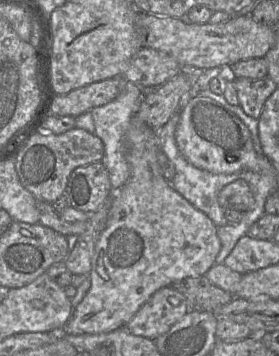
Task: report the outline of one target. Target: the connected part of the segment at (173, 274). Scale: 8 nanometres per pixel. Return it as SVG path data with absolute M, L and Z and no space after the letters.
M135 114L131 118L130 127L124 138L125 157L131 168L131 175L127 182L110 197L110 209L108 212L107 226L102 231L96 245L92 257L92 266L90 271L91 288L74 309L72 317L63 328L63 333L72 335L81 334L100 334L108 333L116 329L125 327L128 322L134 317L138 310L151 298L151 296L159 289L179 282L185 278L195 278L204 276L208 270L215 264L215 259L221 249L221 242L217 235L218 227L205 215L203 212L196 209L188 200L181 194L177 193L171 183L166 181L162 174L161 168L157 161L157 154L160 150L158 134L151 129L144 121Z

